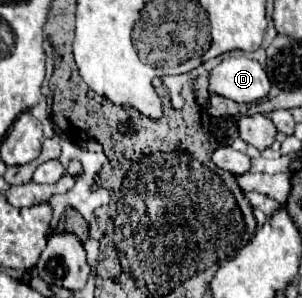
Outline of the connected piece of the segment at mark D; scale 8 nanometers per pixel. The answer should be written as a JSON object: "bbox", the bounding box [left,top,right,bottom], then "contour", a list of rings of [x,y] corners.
{"bbox":[210,57,270,103],"contour":[[[228,57],[210,73],[210,93],[228,97],[236,103],[254,103],[266,97],[270,81],[256,59]]]}

